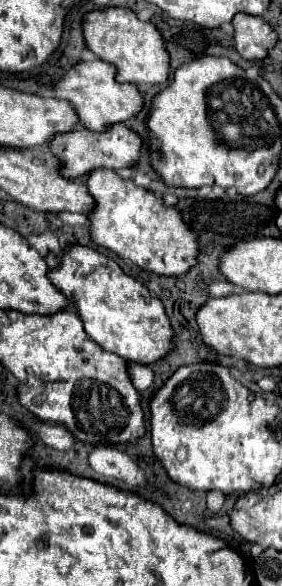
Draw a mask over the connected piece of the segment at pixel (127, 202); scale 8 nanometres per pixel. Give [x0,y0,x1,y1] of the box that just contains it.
[87,169,201,275]

